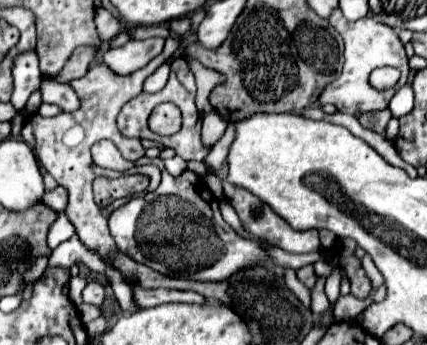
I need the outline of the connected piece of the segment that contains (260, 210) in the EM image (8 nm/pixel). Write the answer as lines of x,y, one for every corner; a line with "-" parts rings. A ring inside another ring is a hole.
224,163
222,169
216,171
216,177
222,179
224,191
226,191
226,199
228,199
230,205
236,209
236,213
238,213
238,217
240,217
240,223
242,223
242,227
244,227
248,233
252,233
254,237
266,239
266,241
270,241
272,245
276,245
276,247
280,247
280,249
284,249
284,251
288,251
288,253
312,253
312,251
320,249
320,241
316,241
316,237
318,237
318,231
316,231
316,229
308,229
308,231
296,231
296,229
292,229
280,215
272,213
272,209
268,209
268,205
262,203
256,195
252,195
250,191
240,189
240,187
236,187
236,185
224,181
226,171
228,171
228,165

